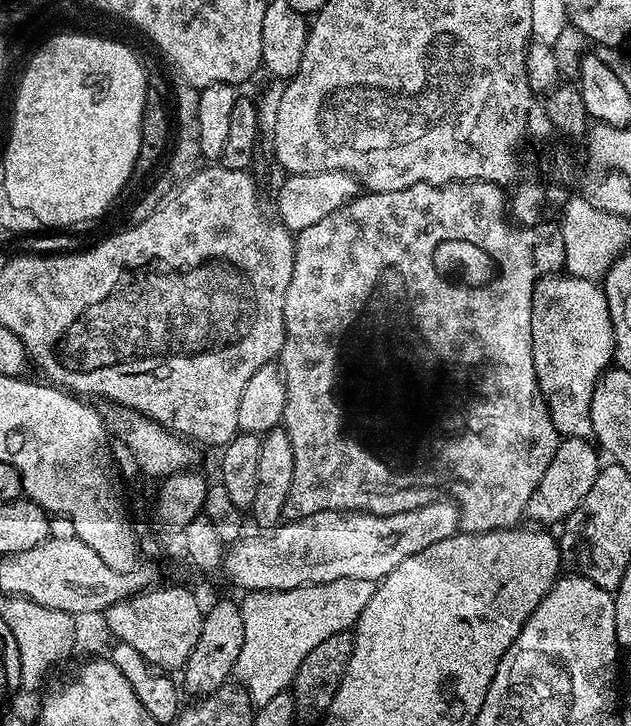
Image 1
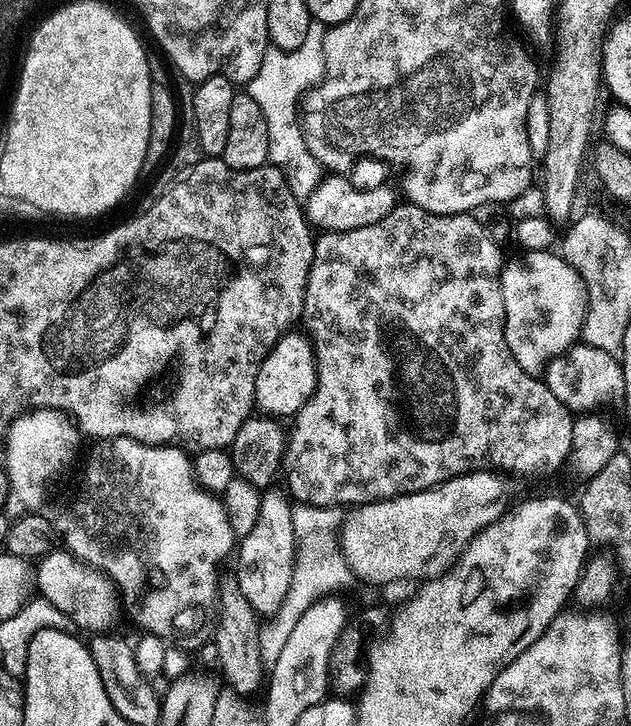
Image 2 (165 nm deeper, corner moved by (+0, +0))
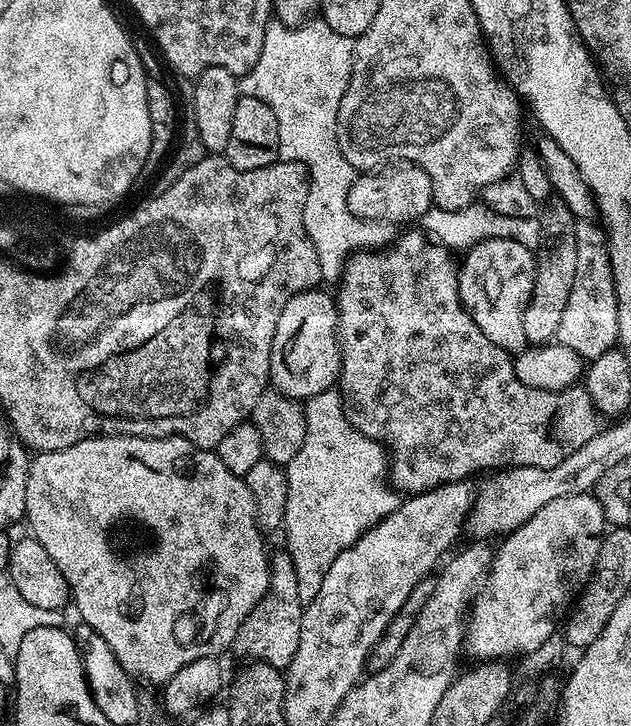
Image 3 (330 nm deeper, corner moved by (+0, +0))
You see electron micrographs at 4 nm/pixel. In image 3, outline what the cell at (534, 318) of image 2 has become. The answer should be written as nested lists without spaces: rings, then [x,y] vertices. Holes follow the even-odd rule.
[[[490,238],[468,248],[463,256],[464,261],[461,259],[458,264],[458,275],[460,300],[465,310],[472,313],[474,322],[480,327],[482,334],[490,338],[490,342],[494,342],[494,346],[506,350],[509,354],[524,351],[528,339],[522,330],[522,318],[532,297],[536,277],[536,257],[533,249],[522,246],[519,242],[508,241],[506,238]]]

